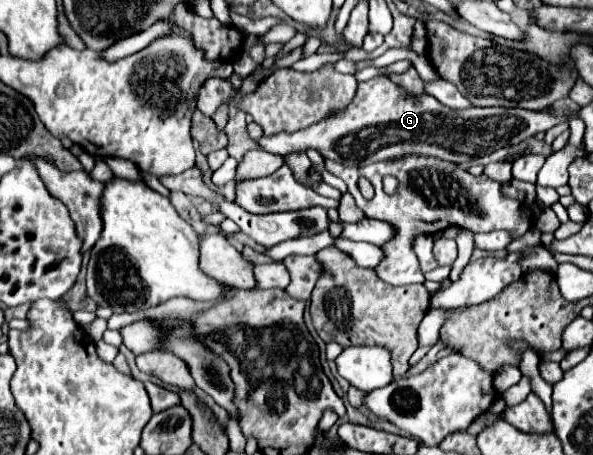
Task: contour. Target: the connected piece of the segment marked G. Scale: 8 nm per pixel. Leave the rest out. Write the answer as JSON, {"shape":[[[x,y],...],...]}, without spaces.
{"shape":[[[377,76],[361,82],[353,102],[337,116],[325,118],[319,124],[293,134],[281,132],[275,136],[263,136],[257,142],[263,150],[281,156],[291,154],[293,150],[303,152],[313,148],[325,160],[329,158],[347,166],[367,166],[413,154],[461,164],[499,148],[519,144],[535,132],[547,132],[561,122],[567,122],[567,116],[551,116],[547,112],[529,112],[523,108],[453,110],[429,94],[409,98],[407,92],[393,84],[387,76]]]}

